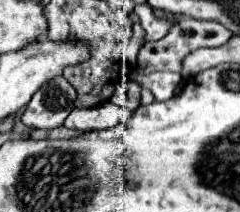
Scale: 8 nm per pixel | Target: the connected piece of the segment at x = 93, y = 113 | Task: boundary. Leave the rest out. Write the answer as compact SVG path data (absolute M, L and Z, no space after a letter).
M106 102L98 108L88 108L88 110L78 110L74 108L68 118L64 120L66 128L76 128L76 130L104 130L104 128L112 128L116 124L122 124L126 120L130 120L134 112L126 110L126 108L118 108L112 102Z

